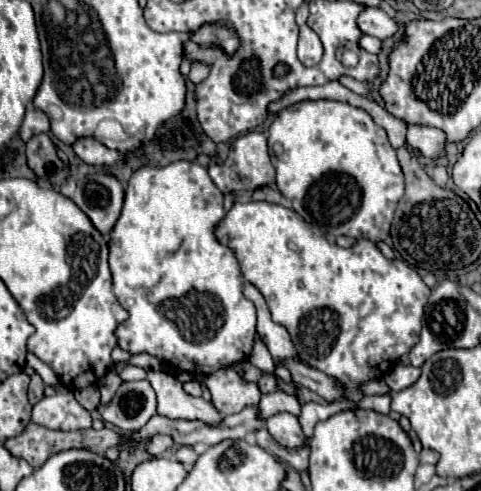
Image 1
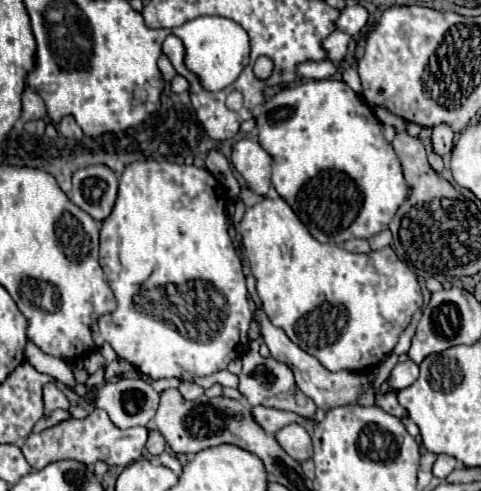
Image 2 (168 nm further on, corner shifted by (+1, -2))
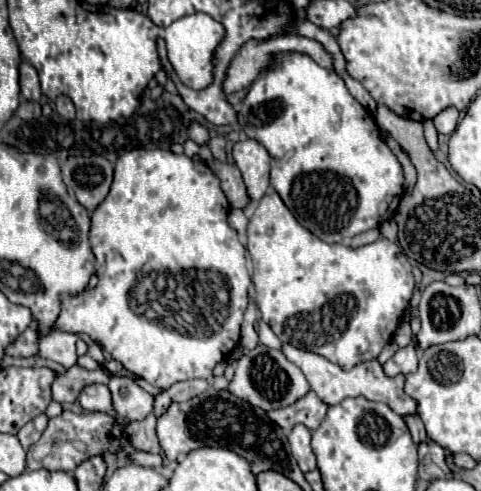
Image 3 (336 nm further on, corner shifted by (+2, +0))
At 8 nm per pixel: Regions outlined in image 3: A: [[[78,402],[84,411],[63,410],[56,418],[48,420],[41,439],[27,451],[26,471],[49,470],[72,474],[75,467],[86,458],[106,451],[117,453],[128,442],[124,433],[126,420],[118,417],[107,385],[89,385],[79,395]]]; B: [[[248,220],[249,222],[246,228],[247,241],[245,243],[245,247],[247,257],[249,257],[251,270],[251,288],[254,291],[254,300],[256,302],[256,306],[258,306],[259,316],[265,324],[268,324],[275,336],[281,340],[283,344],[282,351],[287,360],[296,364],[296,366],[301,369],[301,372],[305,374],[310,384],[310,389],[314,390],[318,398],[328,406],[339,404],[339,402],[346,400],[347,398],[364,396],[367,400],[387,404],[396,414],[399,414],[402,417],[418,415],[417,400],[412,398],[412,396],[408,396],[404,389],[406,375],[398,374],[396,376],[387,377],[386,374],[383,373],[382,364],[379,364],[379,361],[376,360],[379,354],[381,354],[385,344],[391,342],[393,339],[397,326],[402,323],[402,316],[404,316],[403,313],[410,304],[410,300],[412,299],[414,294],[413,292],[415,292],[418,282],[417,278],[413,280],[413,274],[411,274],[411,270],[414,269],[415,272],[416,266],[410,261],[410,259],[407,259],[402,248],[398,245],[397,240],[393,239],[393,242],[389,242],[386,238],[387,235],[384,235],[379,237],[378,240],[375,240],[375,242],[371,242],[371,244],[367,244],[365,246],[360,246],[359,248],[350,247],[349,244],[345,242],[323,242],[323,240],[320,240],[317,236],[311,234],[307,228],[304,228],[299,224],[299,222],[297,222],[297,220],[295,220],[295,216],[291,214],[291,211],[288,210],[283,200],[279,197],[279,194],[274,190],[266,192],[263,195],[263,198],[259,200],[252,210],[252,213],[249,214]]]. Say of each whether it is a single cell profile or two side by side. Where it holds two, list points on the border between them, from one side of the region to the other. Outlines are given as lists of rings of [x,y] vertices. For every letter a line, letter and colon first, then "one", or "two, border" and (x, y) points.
A: two, border (84, 411), (103, 411), (117, 417)
B: two, border (283, 345), (290, 343), (301, 349), (318, 353), (345, 370), (363, 361), (375, 359)

